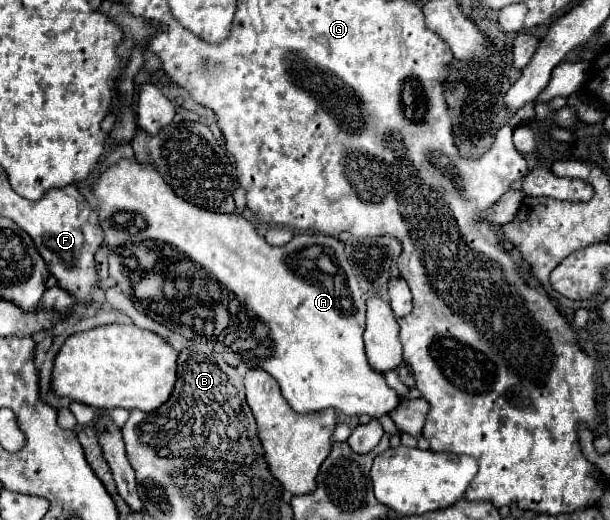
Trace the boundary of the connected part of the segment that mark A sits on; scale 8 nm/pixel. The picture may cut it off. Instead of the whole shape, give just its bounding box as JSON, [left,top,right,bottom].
[92,160,400,418]

